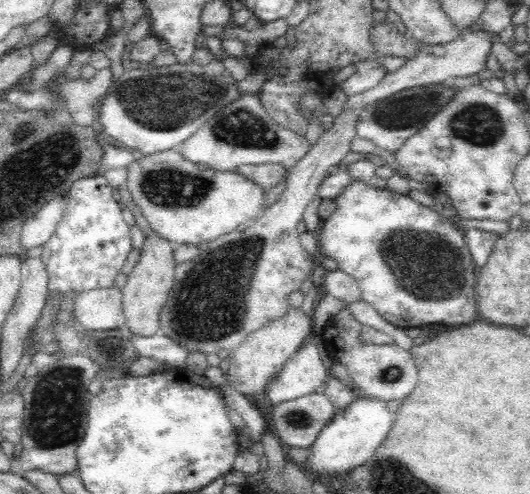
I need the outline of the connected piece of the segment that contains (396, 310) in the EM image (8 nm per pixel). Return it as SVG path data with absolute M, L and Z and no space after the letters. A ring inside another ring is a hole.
M352 181L341 195L335 197L335 210L327 218L316 232L318 252L321 257L331 258L336 261L338 269L357 280L357 285L362 291L362 300L374 307L385 321L392 323L396 327L403 329L425 327L432 323L449 325L465 325L478 319L476 304L476 274L475 265L473 263L469 248L465 241L465 234L461 228L457 228L455 224L449 222L447 218L443 218L439 211L433 207L417 203L408 195L399 195L386 189L375 189L367 185L367 183Z

